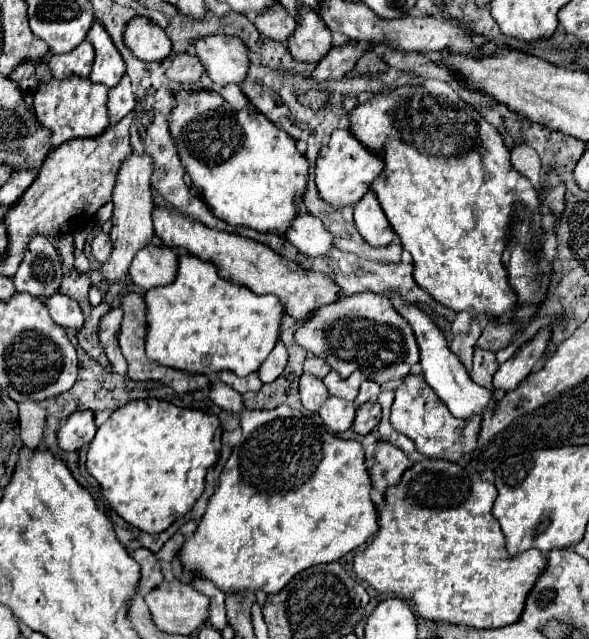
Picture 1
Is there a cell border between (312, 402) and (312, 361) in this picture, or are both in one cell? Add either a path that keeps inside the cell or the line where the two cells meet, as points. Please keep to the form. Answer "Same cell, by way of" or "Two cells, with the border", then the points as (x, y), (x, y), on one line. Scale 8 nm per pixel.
Two cells, with the border (304, 372), (308, 372), (309, 374), (313, 374), (313, 376), (317, 376), (317, 378), (323, 379)

